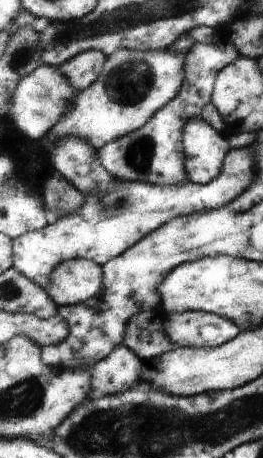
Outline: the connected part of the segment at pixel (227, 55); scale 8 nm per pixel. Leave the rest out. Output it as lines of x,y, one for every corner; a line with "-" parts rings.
229,39
213,43
193,43
184,64
184,85
180,93
167,103
140,130
133,131
121,139
114,139
97,152
101,165
111,172
114,178
123,181
140,181
151,185
173,185
181,187
189,181
185,167
183,133
189,119
201,115
201,111
212,101
216,75
229,63
233,63
240,53

